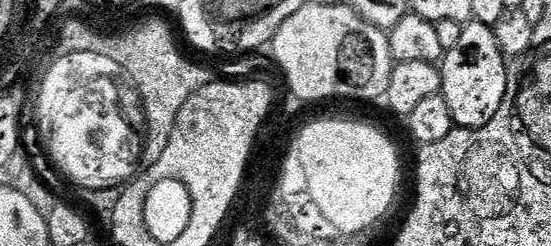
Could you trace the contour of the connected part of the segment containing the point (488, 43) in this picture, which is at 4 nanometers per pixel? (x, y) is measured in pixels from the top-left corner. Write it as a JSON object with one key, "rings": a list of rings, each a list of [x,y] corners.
{"rings":[[[477,21],[463,24],[458,45],[447,51],[440,67],[440,89],[456,127],[481,127],[494,117],[494,113],[498,113],[498,109],[502,109],[509,98],[507,65],[491,26]]]}

